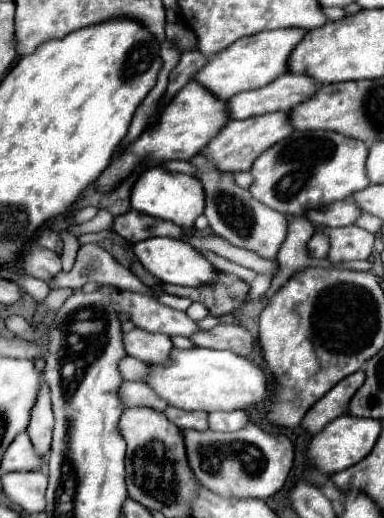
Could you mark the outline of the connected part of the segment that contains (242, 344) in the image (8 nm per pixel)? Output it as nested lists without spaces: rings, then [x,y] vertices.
[[[218,324],[212,330],[192,334],[190,340],[194,346],[230,350],[238,356],[250,356],[254,348],[250,332],[244,326],[236,326],[236,324]]]

